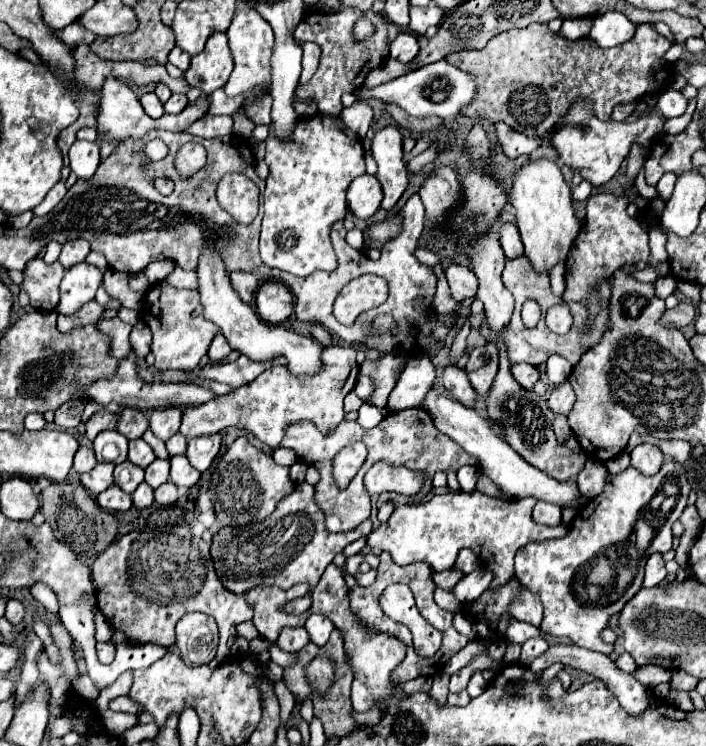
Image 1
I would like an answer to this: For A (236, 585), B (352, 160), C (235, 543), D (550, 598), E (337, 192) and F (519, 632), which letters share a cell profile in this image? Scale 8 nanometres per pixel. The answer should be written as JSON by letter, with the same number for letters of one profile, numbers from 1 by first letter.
{"A":1,"B":2,"C":1,"D":3,"E":2,"F":4}

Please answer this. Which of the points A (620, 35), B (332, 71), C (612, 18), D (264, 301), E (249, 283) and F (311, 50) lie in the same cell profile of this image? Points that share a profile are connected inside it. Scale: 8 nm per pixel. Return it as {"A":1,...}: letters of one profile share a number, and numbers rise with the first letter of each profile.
{"A":1,"B":2,"C":1,"D":3,"E":4,"F":5}

